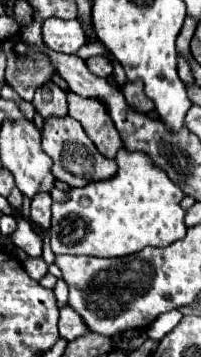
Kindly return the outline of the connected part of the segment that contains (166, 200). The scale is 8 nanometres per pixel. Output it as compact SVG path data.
M121 149L115 161L119 171L113 179L71 189L67 203L53 203L53 227L49 235L55 255L125 257L147 245L165 247L185 237L185 211L179 205L183 199L181 189L161 169L153 167L143 153Z

